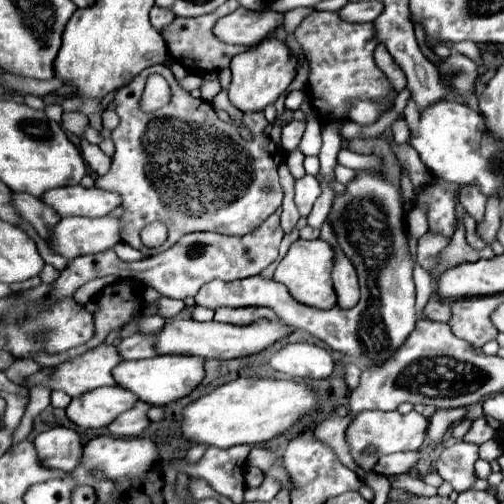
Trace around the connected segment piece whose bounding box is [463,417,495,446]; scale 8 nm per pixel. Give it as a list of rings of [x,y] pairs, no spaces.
[[[481,417],[473,421],[470,430],[464,436],[463,440],[479,446],[492,439],[494,434],[495,430],[489,426],[484,417]]]

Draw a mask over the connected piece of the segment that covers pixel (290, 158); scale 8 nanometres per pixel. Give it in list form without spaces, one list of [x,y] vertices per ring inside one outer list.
[[[297,149],[297,151],[291,151],[287,155],[287,165],[289,165],[289,171],[295,179],[301,179],[305,175],[305,169],[303,169],[303,153]]]

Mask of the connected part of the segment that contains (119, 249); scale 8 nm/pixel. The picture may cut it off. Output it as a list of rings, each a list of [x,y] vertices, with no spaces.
[[[117,243],[113,249],[115,249],[117,257],[119,257],[121,261],[125,261],[125,263],[131,263],[131,261],[139,261],[139,259],[145,259],[145,255],[143,255],[143,253],[139,253],[137,249],[133,249],[133,247],[125,245],[125,243]]]

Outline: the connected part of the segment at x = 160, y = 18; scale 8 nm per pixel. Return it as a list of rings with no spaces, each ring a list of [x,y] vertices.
[[[153,7],[151,9],[151,25],[161,31],[165,25],[171,25],[175,19],[175,15],[169,9],[161,9],[161,7]]]

